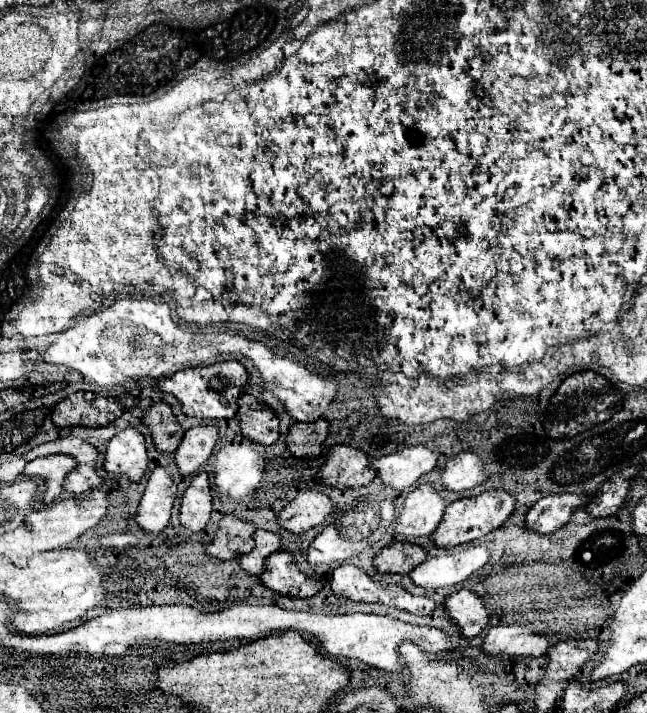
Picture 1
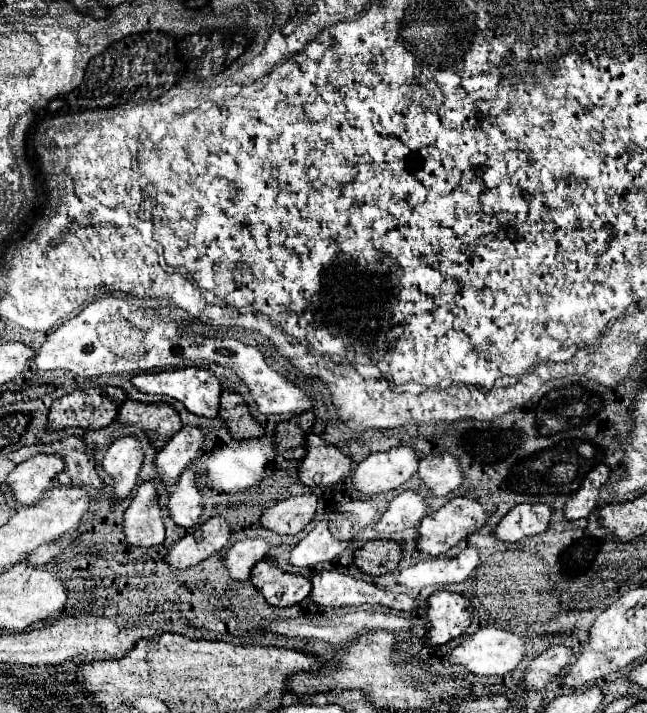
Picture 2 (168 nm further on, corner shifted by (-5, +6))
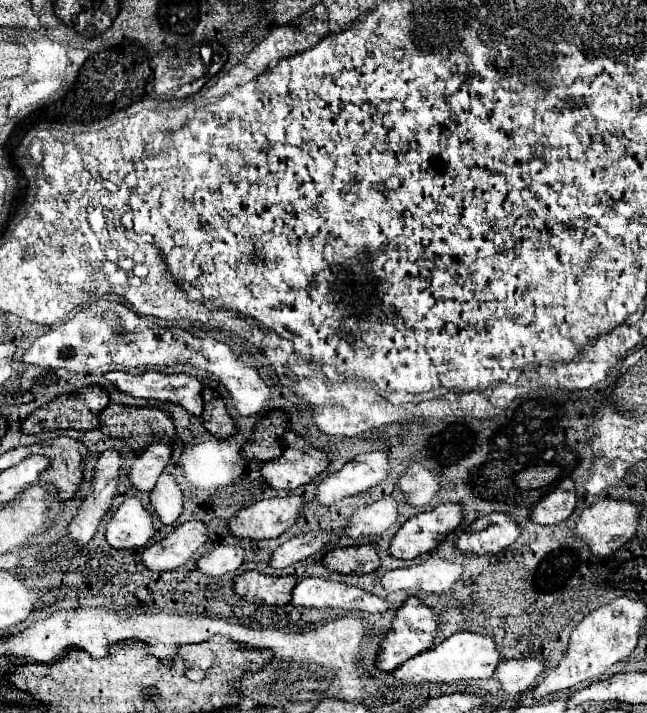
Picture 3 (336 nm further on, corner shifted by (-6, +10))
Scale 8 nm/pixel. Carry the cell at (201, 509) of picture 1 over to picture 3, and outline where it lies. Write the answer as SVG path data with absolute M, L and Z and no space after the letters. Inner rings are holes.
M162 474L156 488L150 492L150 504L154 506L162 524L172 524L184 510L184 494L178 480L172 474Z

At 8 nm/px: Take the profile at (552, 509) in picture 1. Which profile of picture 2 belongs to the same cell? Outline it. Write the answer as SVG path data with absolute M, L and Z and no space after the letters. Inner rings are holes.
M519 504L501 518L493 534L503 542L519 542L525 536L545 532L549 526L549 518L551 508L543 504Z

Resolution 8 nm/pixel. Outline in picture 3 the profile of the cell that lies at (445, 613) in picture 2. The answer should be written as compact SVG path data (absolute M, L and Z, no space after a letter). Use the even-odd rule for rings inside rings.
M410 596L402 604L402 608L398 610L398 614L396 614L396 618L392 622L392 630L382 640L382 650L378 654L378 664L376 666L380 670L384 670L384 672L392 672L394 668L402 666L406 660L430 650L440 626L442 626L442 622L440 622L440 616L434 612L434 608L424 604L420 598Z

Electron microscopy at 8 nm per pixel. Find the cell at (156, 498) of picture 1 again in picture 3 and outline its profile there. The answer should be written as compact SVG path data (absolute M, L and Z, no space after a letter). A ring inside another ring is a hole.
M128 496L108 522L106 540L112 548L142 548L156 536L152 514L138 496Z

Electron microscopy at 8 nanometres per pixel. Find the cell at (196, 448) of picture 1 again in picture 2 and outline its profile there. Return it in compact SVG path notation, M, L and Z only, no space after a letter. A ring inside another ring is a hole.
M183 426L155 456L155 472L159 480L167 486L173 486L181 470L185 470L185 466L197 458L201 444L203 432L195 426Z

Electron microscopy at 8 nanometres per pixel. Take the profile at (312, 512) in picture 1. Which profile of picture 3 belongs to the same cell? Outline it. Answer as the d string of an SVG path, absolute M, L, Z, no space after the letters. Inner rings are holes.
M294 494L260 500L240 510L228 528L238 538L280 538L300 518L304 506L306 500Z

